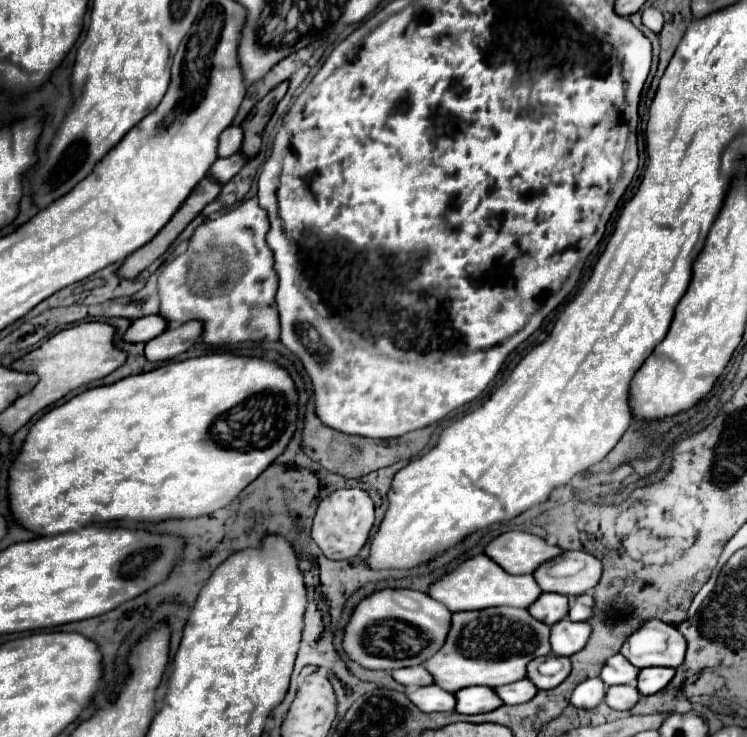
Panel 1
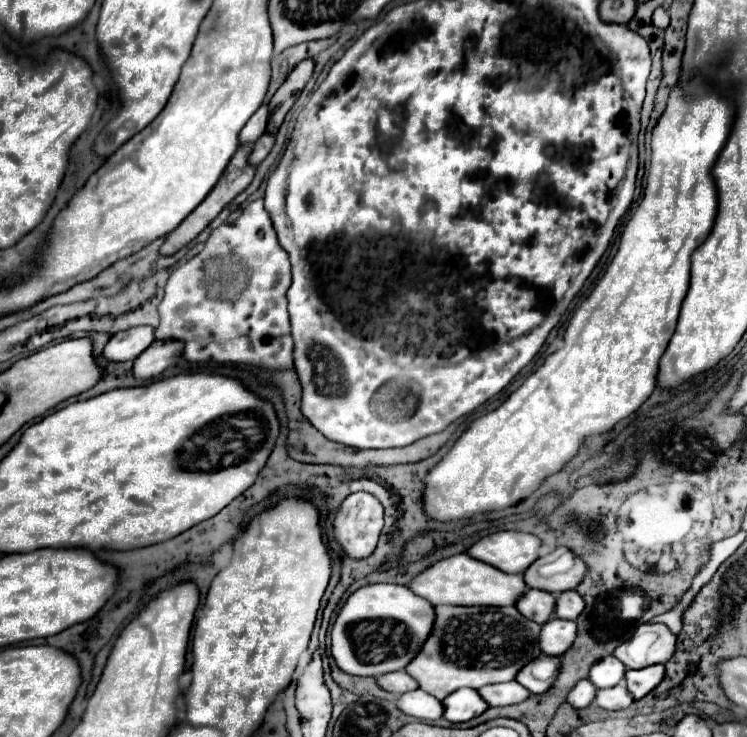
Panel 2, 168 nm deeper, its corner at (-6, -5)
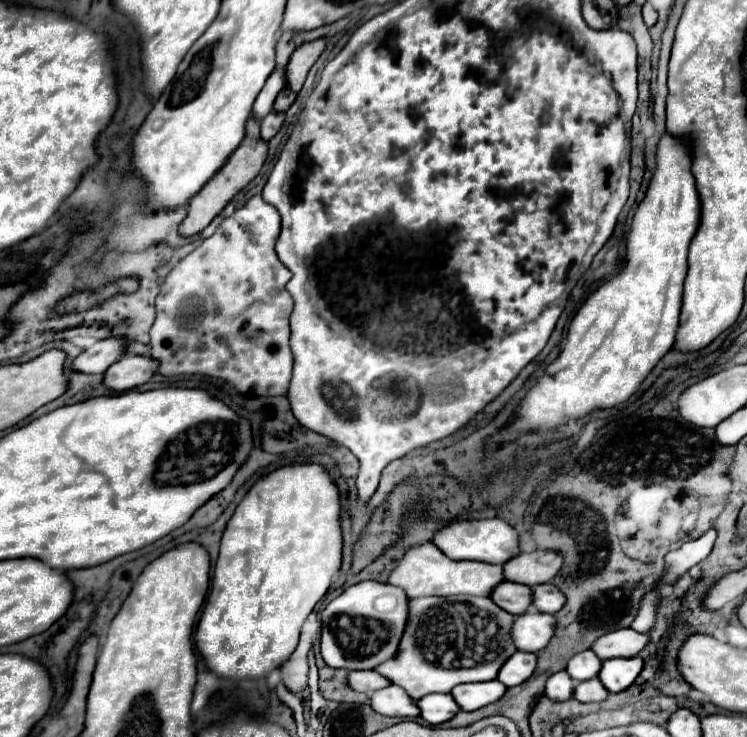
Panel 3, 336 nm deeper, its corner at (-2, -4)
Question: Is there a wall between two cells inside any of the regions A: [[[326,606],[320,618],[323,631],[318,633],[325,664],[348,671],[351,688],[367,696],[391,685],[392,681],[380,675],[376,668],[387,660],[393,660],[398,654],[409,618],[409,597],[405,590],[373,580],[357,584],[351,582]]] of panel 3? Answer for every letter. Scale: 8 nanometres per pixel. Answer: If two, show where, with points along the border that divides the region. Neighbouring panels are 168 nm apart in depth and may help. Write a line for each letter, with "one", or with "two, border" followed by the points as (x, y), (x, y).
A: two, border (375, 670), (360, 669), (348, 672)

